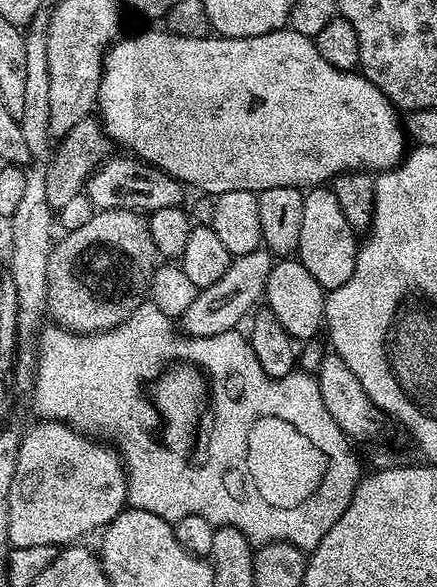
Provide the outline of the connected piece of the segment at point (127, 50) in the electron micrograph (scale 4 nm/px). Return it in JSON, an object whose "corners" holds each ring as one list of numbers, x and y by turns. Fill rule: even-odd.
{"corners":[[289,29,269,31,260,37,240,37,239,39,221,37,202,39,203,37,191,37,167,31,142,31,131,39,122,37,107,50,102,60,102,80,96,107,99,112,102,110,100,122,107,136,117,146,119,143,122,147,131,147,134,150,131,152,143,163,150,163,153,167,160,168,187,188,199,187,200,190,207,191,210,197,233,191,257,193,277,187,309,189,329,184,334,176,341,175,344,171,370,173,388,171,391,167,397,167,407,154,408,136,404,130,404,123,389,97,380,93,380,89,376,89,376,85,372,85,372,81,368,81,365,74,357,70,341,71,328,65,328,61,320,57,318,46,313,39]]}

